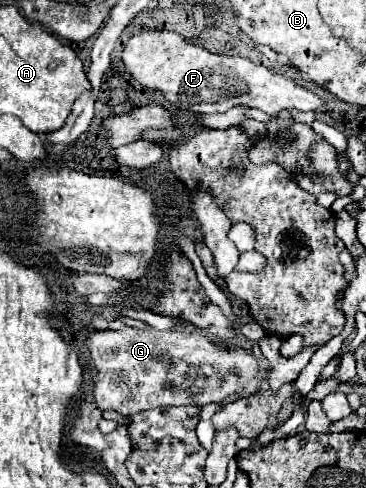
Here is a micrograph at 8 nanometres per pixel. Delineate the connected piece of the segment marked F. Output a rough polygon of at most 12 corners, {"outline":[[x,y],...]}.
{"outline":[[171,31],[131,37],[121,61],[145,89],[195,113],[275,115],[325,105],[243,57]]}

